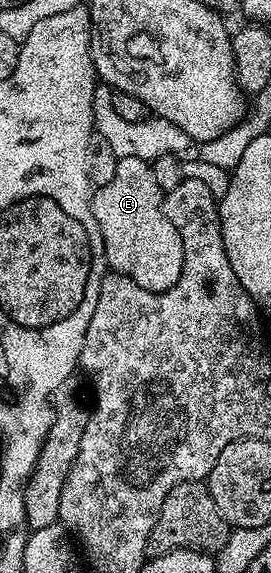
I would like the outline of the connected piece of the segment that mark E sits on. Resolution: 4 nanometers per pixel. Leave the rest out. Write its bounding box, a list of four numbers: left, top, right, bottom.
[91,158,185,294]

